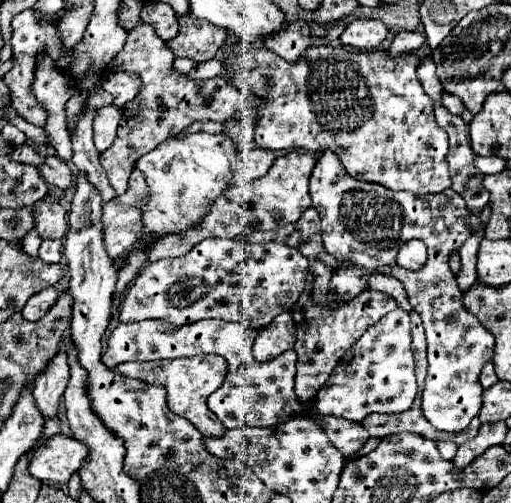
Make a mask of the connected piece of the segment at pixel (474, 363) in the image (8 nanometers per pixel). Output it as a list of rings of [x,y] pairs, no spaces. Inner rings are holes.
[[[322,152],[322,156],[318,158],[316,168],[312,170],[312,176],[310,176],[310,196],[312,196],[312,206],[320,210],[322,242],[324,242],[326,252],[330,252],[338,260],[348,260],[354,264],[354,268],[350,268],[350,272],[348,272],[348,268],[346,268],[346,272],[344,270],[334,272],[336,276],[332,276],[330,286],[328,286],[330,292],[338,294],[340,300],[352,300],[358,292],[362,292],[362,288],[368,286],[366,280],[362,280],[364,274],[360,274],[360,270],[364,270],[364,268],[366,268],[366,272],[378,270],[378,272],[384,272],[384,274],[400,280],[406,288],[412,308],[422,316],[426,340],[428,340],[428,376],[426,376],[426,384],[424,384],[424,392],[422,392],[422,412],[436,430],[460,432],[460,430],[468,428],[470,420],[474,416],[478,416],[478,412],[482,408],[482,386],[478,382],[478,376],[480,376],[480,370],[484,368],[484,364],[492,358],[494,336],[480,324],[480,320],[476,320],[476,316],[472,316],[462,306],[462,292],[458,290],[456,278],[448,266],[450,256],[454,252],[458,252],[462,248],[462,244],[472,236],[472,230],[468,224],[470,212],[468,212],[468,206],[464,204],[464,198],[460,194],[452,192],[452,188],[446,188],[438,194],[412,196],[408,192],[392,192],[380,184],[356,180],[344,172],[344,166],[332,152]],[[410,238],[420,238],[428,246],[428,262],[426,262],[424,270],[420,270],[420,272],[410,272],[410,270],[402,270],[400,266],[396,266],[398,244],[404,240],[410,240]]]

